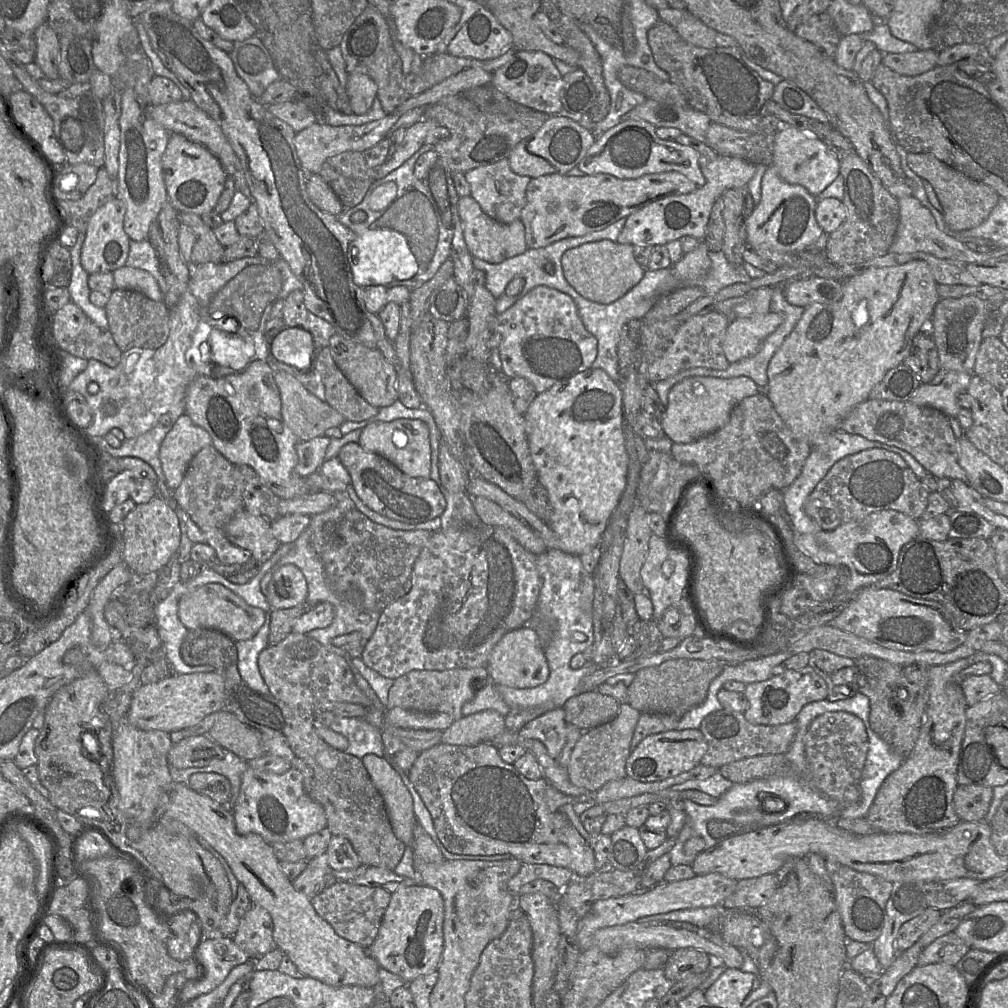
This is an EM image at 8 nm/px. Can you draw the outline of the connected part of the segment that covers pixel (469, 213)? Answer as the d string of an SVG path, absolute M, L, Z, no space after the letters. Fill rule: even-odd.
M471 196L459 198L458 214L462 222L465 243L473 258L498 264L520 255L528 249L525 242L524 225L521 220L515 220L509 224L499 223L486 215Z

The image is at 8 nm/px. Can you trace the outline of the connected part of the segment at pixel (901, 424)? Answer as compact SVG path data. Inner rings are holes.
M867 399L853 408L838 430L905 450L937 479L951 478L967 482L966 472L958 463L958 442L949 417L938 409L919 406L910 400Z

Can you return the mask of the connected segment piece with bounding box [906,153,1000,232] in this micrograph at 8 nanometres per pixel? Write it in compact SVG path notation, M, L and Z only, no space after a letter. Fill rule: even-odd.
M908 153L906 161L909 168L933 188L943 208L944 221L951 231L959 232L979 226L988 218L1000 198L990 186L968 178L930 153Z

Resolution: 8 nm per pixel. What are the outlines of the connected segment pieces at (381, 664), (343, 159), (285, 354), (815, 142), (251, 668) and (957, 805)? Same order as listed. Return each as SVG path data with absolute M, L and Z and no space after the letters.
M476 514L481 525L468 522L452 523L448 528L432 532L429 540L415 561L412 572L412 587L410 591L388 605L381 613L376 629L368 640L362 654L362 660L369 668L380 675L395 680L412 670L444 671L455 668L485 667L494 646L508 632L527 625L534 615L542 580L539 575L536 556L521 546L506 530L485 524Z
M344 152L327 159L318 175L331 187L344 209L361 203L377 180L377 170L367 166L361 152Z
M284 327L269 339L271 357L301 371L314 368L314 342L310 332L300 327Z
M782 125L775 134L771 165L783 181L804 187L814 197L820 194L840 174L839 161L822 140L795 127Z
M266 613L264 624L253 638L235 642L241 678L250 688L264 694L270 694L270 690L260 673L258 656L269 645L269 629L270 614Z
M958 785L953 796L953 805L962 822L982 821L988 813L992 798L991 787Z

